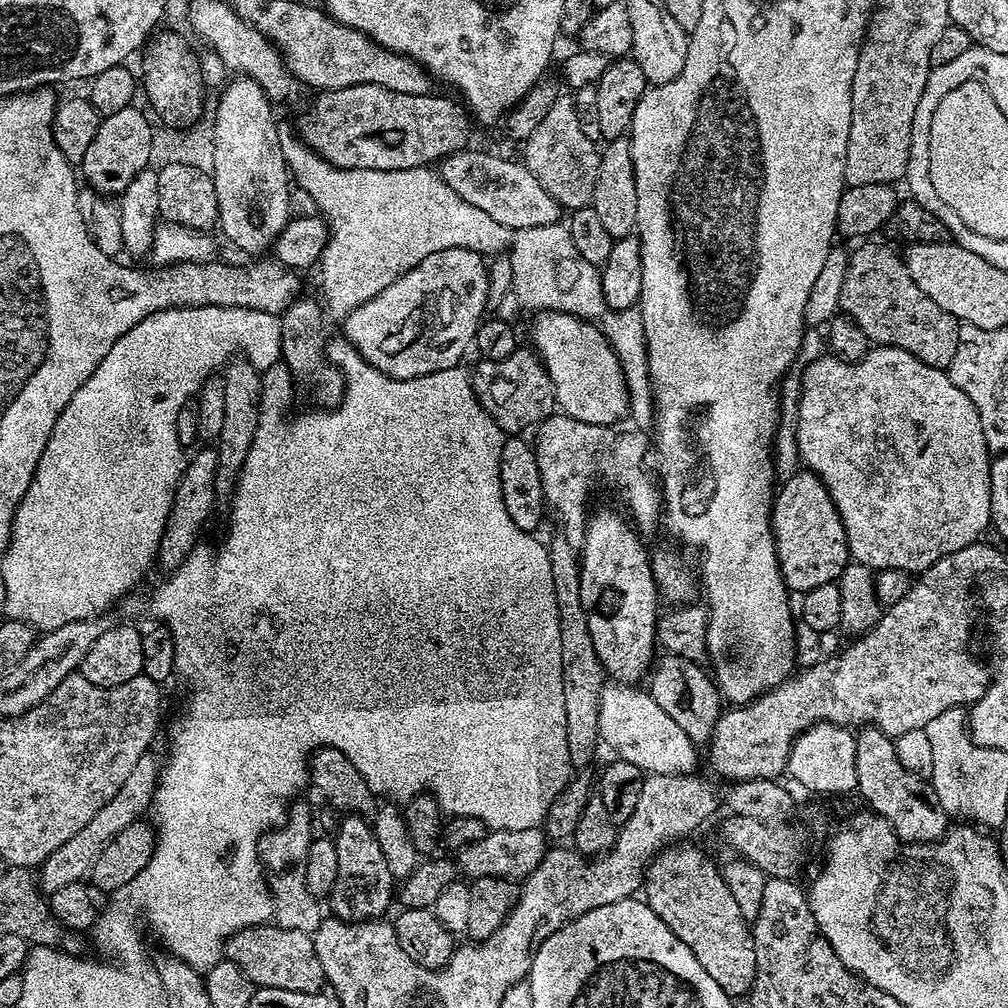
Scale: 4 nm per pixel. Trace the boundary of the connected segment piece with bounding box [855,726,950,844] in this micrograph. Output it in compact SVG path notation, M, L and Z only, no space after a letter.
M864 726L855 733L856 738L856 786L855 791L868 802L875 815L881 816L883 820L898 834L900 840L908 844L928 844L931 840L939 840L950 827L949 813L938 802L936 791L932 789L931 783L925 782L920 777L910 774L902 762L898 762L898 750L896 741L875 726Z

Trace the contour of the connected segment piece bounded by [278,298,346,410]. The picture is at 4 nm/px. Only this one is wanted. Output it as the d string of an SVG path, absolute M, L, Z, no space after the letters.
M297 299L295 304L282 313L278 320L278 336L284 341L280 348L284 351L283 367L293 373L295 379L317 400L317 405L331 410L344 399L346 391L346 376L330 368L330 363L324 357L324 344L326 332L324 332L325 313L321 305L315 304L312 300Z

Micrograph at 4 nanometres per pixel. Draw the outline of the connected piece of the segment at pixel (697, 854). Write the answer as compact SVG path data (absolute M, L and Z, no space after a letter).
M688 844L674 847L657 852L648 864L642 885L643 899L650 910L690 946L690 954L698 958L706 974L710 974L728 996L747 997L756 977L756 947L749 921L742 918L742 910L738 910L730 895L718 864L700 848L691 848Z

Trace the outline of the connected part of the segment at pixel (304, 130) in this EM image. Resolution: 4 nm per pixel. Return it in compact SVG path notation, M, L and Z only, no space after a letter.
M363 84L362 86L342 86L341 88L330 88L320 90L315 93L312 105L300 116L300 126L298 124L298 135L301 140L309 145L314 151L339 168L365 168L366 170L410 170L411 168L427 168L437 162L447 160L449 156L456 152L463 152L469 147L468 139L472 136L474 120L466 111L463 103L451 100L448 96L436 96L437 94L402 94L398 90L386 90L386 86L381 84Z

